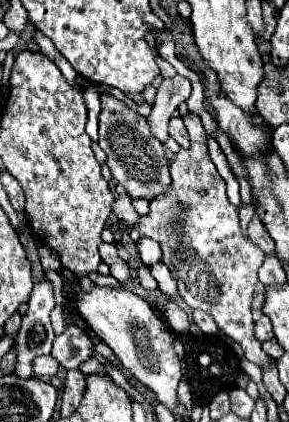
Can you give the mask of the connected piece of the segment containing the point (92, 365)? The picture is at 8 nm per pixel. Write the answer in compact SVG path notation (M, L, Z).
M89 358L85 364L81 364L79 366L79 370L83 372L83 374L107 374L107 370L105 370L105 366L97 360L97 358Z

